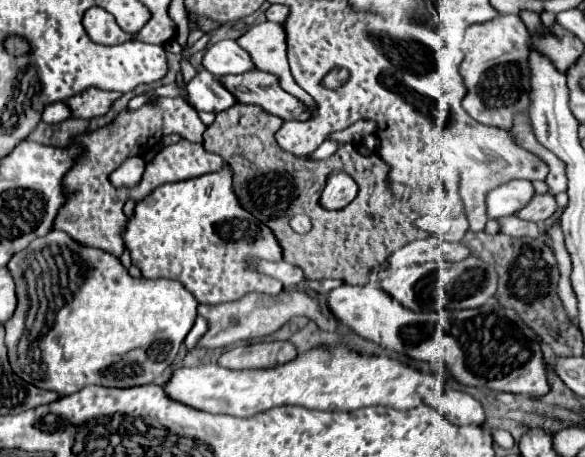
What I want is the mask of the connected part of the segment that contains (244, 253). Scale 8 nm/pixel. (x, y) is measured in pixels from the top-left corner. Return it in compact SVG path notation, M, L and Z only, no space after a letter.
M223 167L217 173L207 173L203 177L195 177L189 181L179 183L165 183L159 189L155 189L147 199L141 199L135 207L133 217L127 221L127 231L123 231L123 243L129 249L131 263L137 265L147 279L167 277L173 281L179 281L199 303L207 305L219 305L229 303L235 299L241 299L243 295L251 291L259 291L265 295L279 295L283 285L277 279L261 277L259 273L253 273L245 267L247 257L261 257L269 261L281 259L281 247L273 233L251 213L247 213L231 187L231 169Z

